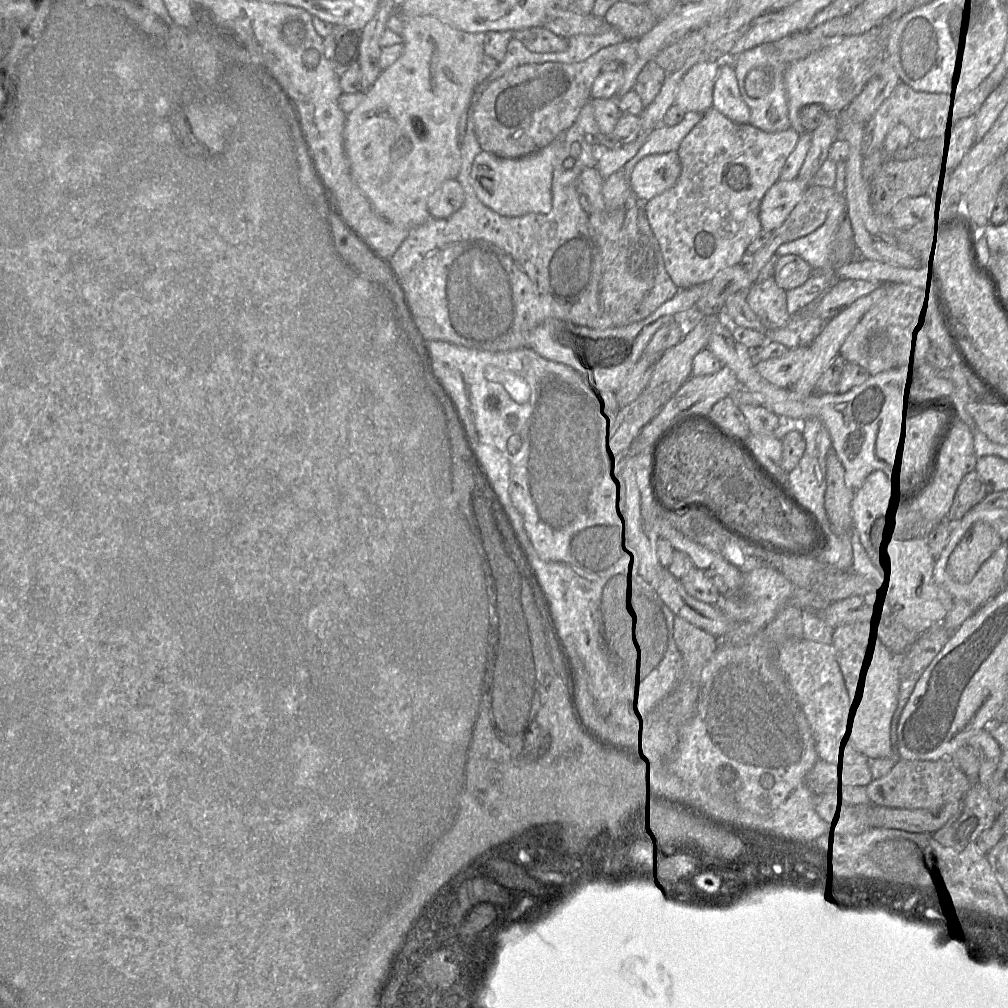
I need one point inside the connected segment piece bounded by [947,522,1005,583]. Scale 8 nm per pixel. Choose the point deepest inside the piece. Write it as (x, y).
(981, 541)

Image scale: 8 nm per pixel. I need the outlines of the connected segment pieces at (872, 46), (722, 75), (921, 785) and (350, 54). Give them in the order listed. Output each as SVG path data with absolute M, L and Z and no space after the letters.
M878 29L854 36L841 38L829 47L815 51L787 65L784 82L786 85L790 124L800 135L807 133L801 123L801 110L808 104L822 104L828 113L837 113L850 104L863 90L869 80L883 66Z
M720 67L714 87L713 107L739 124L749 124L750 109L741 97L734 67Z
M901 758L894 768L867 786L873 805L907 809L937 809L952 801L962 801L973 784L953 758L906 760Z
M334 25L334 29L330 35L324 38L325 56L338 76L342 76L349 69L349 67L357 61L361 37L362 31L354 30L346 26Z

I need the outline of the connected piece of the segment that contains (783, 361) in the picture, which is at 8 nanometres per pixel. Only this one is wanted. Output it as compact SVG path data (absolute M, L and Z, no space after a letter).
M808 346L790 349L783 357L756 362L760 376L779 388L792 388L808 360Z

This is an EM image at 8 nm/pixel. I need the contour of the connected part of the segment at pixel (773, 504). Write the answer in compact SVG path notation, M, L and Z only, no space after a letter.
M687 418L679 422L670 430L661 440L656 448L654 459L654 489L658 501L666 508L678 510L690 508L692 506L702 506L709 509L721 522L721 524L736 534L752 541L770 540L772 545L779 544L790 550L801 550L803 546L812 547L812 537L816 530L817 523L808 520L805 508L795 502L794 496L786 495L778 485L767 475L765 466L760 462L757 456L748 447L745 438L739 437L720 425L708 426L700 420Z

